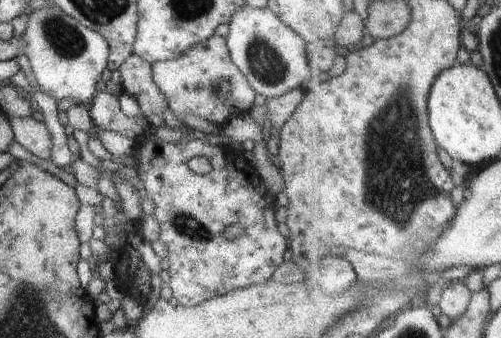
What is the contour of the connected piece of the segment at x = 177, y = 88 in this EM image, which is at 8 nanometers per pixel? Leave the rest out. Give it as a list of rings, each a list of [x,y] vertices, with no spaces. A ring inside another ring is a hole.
[[[229,23],[219,25],[207,42],[188,50],[178,59],[151,63],[153,80],[157,88],[165,97],[174,117],[183,124],[186,115],[198,115],[222,128],[232,116],[248,113],[253,105],[256,93],[230,57],[226,41],[228,34]],[[218,80],[226,80],[229,83],[227,98],[222,98],[215,92]]]

